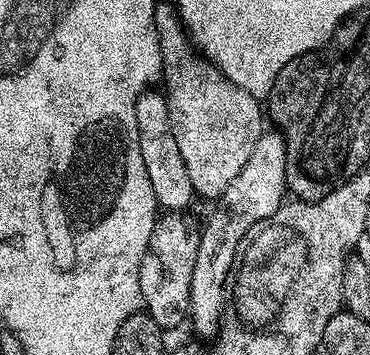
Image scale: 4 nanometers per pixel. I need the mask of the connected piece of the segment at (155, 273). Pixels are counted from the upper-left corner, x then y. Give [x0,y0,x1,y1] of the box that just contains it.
[138,213,200,329]

